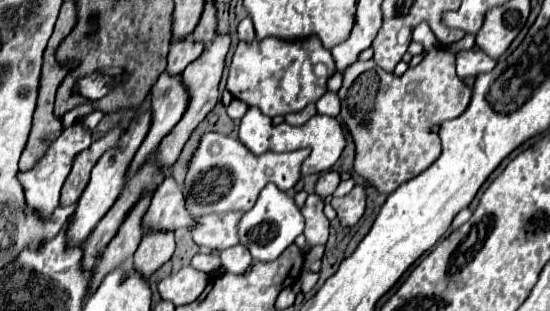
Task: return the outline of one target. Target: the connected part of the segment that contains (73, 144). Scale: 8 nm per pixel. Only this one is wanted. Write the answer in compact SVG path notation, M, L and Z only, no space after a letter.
M74 123L72 126L64 129L61 135L48 145L44 157L30 171L18 173L18 179L24 185L26 201L28 201L28 205L32 209L40 211L44 217L48 217L56 209L56 205L59 205L62 185L64 185L64 181L66 181L71 170L74 157L91 144L92 132L89 129L83 128L79 123Z

